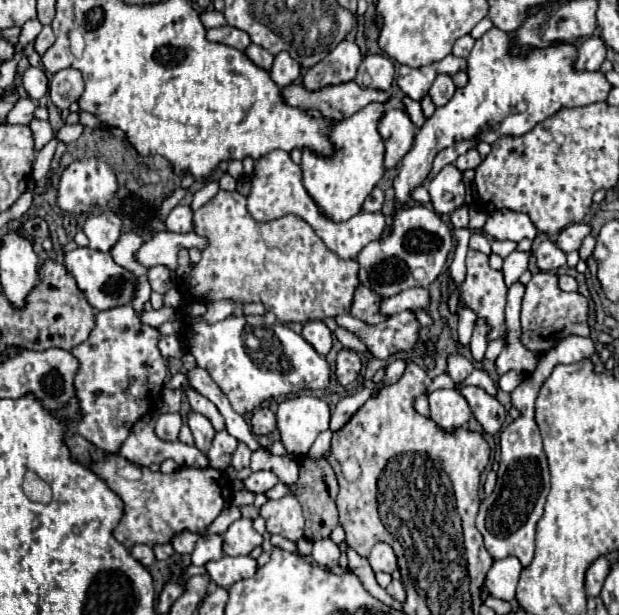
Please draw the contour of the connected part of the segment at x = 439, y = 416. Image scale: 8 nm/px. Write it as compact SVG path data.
M455 389L431 391L429 409L431 409L431 419L445 431L463 427L471 417L471 409L465 397Z

